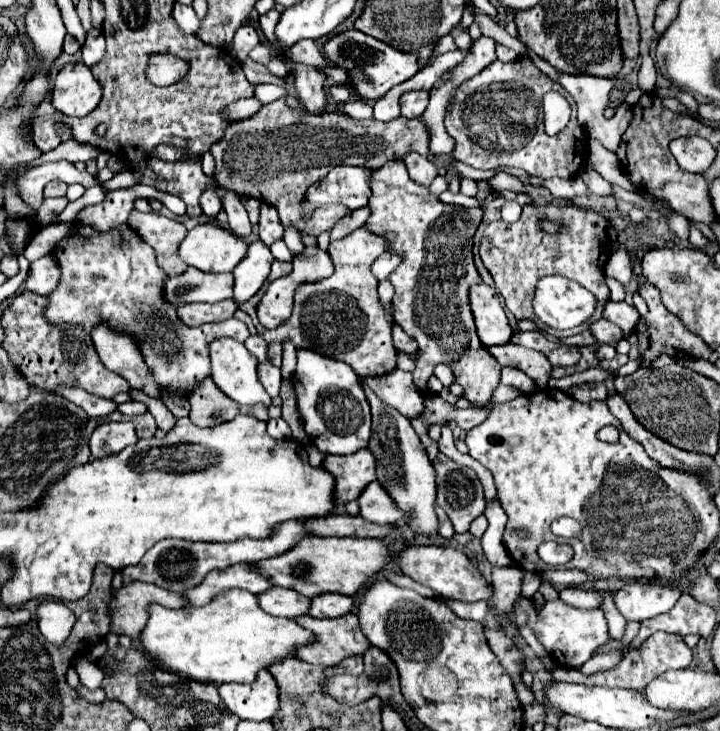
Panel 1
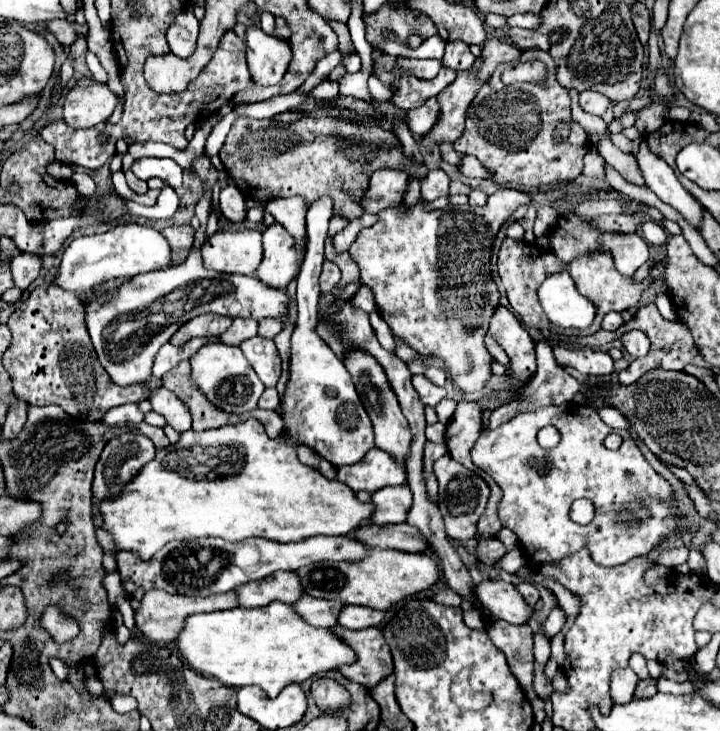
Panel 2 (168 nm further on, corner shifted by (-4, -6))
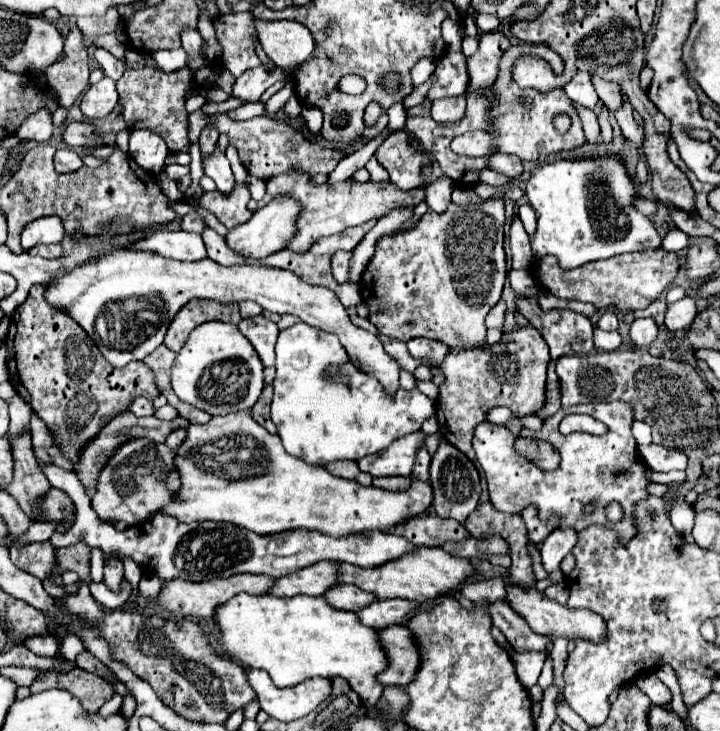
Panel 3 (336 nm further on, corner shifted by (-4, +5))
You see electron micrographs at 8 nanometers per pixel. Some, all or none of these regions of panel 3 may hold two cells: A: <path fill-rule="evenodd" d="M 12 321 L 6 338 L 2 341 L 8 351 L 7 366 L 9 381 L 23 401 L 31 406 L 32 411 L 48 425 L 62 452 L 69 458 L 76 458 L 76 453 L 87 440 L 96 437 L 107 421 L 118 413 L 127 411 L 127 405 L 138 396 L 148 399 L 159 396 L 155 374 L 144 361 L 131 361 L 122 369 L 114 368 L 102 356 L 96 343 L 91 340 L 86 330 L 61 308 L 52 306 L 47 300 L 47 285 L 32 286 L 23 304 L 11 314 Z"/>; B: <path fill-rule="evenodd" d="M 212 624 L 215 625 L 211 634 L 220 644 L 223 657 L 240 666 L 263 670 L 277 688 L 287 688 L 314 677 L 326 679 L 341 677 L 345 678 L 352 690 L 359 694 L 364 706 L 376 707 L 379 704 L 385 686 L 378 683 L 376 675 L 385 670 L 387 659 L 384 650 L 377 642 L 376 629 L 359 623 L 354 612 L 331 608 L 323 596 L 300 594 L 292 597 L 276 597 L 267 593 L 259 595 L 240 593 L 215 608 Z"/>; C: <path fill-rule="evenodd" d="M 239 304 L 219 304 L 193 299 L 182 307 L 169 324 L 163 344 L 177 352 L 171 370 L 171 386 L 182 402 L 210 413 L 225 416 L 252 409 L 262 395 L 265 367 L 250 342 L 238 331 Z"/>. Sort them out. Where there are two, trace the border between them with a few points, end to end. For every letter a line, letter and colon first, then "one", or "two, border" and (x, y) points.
A: one
B: one
C: two, border (236, 325), (234, 323), (216, 321), (201, 323), (189, 334), (186, 342), (177, 353)

